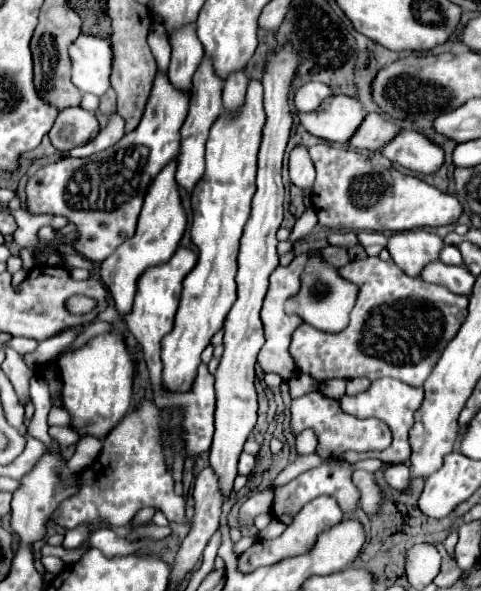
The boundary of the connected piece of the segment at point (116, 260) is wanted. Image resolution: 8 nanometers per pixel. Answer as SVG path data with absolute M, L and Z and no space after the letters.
M178 157L172 159L150 183L148 193L144 197L144 207L138 219L138 229L136 235L132 239L128 239L128 243L122 243L110 257L106 257L100 263L100 277L104 281L104 285L108 287L116 309L120 315L126 315L132 309L132 301L134 301L134 291L136 291L136 279L142 275L142 271L146 267L158 265L168 261L182 235L186 229L186 211L182 207L180 201L180 191L178 191L178 183L174 179L176 173L176 165L178 165Z

